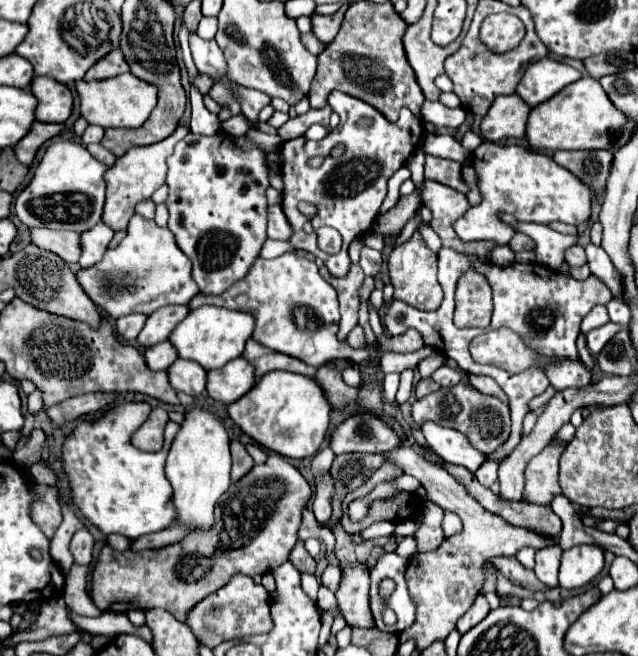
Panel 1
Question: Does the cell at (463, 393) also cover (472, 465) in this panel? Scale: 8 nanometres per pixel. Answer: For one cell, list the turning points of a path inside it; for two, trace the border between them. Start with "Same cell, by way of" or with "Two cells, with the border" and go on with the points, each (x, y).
Two cells, with the border (440, 426), (465, 435), (469, 440), (470, 446), (473, 446), (474, 450), (481, 451), (486, 456)

